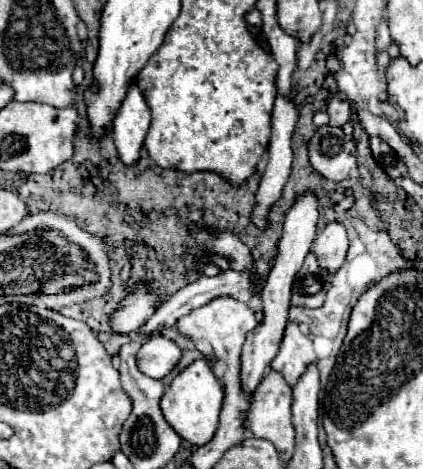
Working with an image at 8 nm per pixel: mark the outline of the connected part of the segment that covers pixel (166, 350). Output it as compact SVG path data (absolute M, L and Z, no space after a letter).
M155 334L141 346L137 354L137 366L151 378L165 378L177 366L181 354L181 348L173 340Z

